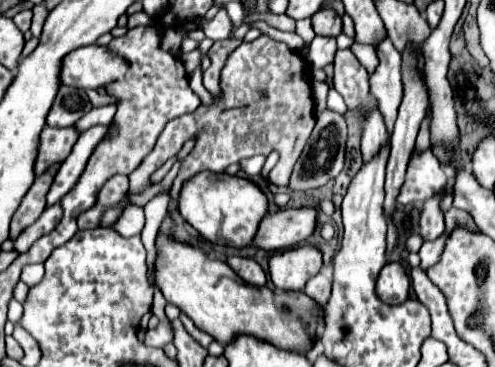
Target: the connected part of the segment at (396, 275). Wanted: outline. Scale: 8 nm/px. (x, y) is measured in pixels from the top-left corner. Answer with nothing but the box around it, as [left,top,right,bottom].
[377,263,409,305]

